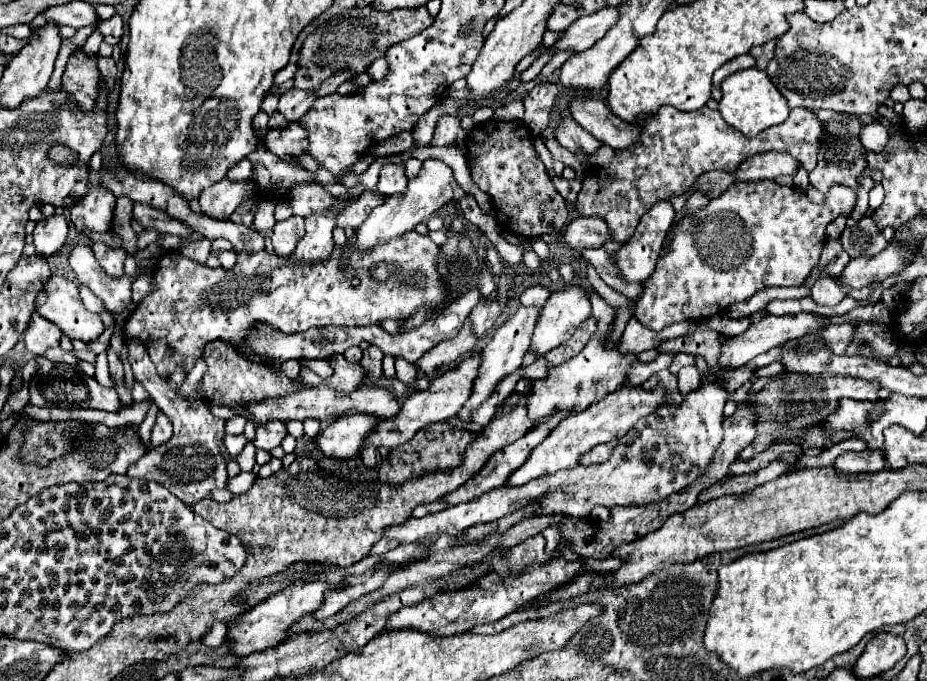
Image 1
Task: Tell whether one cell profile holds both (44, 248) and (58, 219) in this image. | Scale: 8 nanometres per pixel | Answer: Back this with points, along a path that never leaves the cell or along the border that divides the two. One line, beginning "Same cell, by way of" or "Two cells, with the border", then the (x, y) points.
Same cell, by way of (56, 234)

